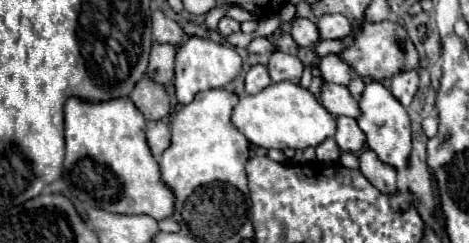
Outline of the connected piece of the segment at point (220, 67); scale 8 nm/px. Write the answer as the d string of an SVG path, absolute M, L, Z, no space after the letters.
M189 37L185 43L179 45L177 57L175 57L175 95L181 105L187 105L193 101L193 97L199 91L205 89L217 89L225 87L233 81L233 77L241 71L241 57L235 53L233 47L215 43L211 39L201 37Z

